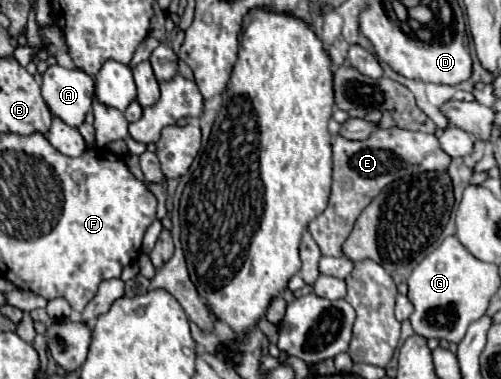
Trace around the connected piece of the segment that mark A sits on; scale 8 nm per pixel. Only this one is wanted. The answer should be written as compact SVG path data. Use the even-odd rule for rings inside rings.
M55 64L45 70L41 90L49 110L57 118L69 126L81 126L91 110L95 80L83 70L67 70Z

